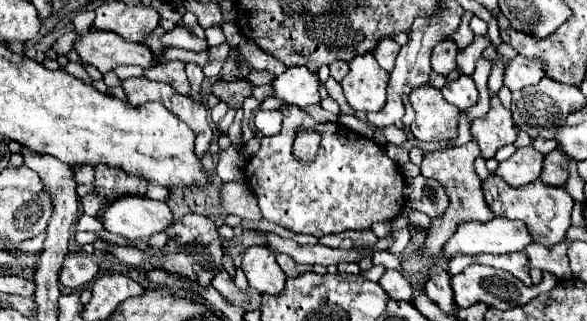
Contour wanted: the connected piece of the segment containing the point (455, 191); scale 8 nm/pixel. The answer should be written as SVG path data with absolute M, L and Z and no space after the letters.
M472 141L466 143L466 145L460 145L460 147L450 147L450 149L442 149L442 151L434 151L434 153L426 153L424 155L424 161L420 165L420 173L440 181L446 187L446 193L450 197L448 211L442 217L432 219L432 225L430 225L430 231L428 231L426 249L434 257L442 251L446 239L450 239L450 235L456 231L458 223L466 223L466 221L486 223L486 221L494 219L494 213L490 211L490 207L484 201L482 181L474 173L474 159L476 157L478 157L478 145L472 143Z

